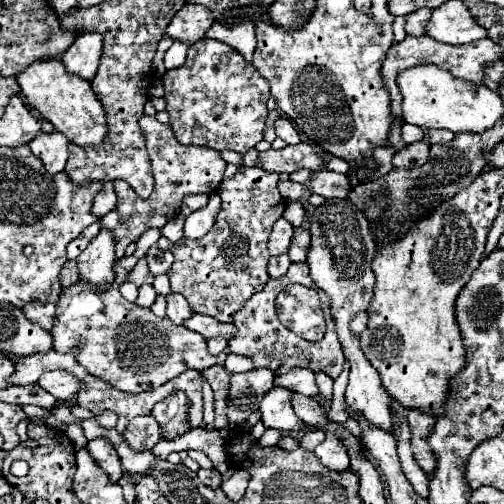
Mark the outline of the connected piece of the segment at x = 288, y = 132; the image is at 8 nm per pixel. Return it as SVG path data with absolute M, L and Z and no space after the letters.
M282 116L276 120L274 128L276 128L276 136L282 138L286 144L298 144L302 140L300 134L298 134L298 130L294 128L294 124L290 120L282 118Z

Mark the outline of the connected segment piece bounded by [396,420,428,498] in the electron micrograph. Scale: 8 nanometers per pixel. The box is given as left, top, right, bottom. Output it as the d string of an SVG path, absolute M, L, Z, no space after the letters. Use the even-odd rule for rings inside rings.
M406 420L396 426L396 432L398 432L398 456L402 462L402 470L404 470L406 478L412 482L412 486L416 488L416 494L420 494L422 498L428 498L428 476L424 474L424 470L420 470L420 466L416 464L416 460L412 456L410 432L408 432Z

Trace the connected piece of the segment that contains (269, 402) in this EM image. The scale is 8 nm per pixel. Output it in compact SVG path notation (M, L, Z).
M274 386L268 394L264 394L260 412L266 428L276 428L282 432L298 430L300 420L292 410L292 394L292 390L284 390L280 386Z

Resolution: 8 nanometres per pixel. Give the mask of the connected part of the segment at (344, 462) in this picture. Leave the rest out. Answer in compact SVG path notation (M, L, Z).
M328 434L326 440L314 450L318 460L328 468L328 470L348 470L348 454L346 448L340 444L340 440L334 434Z

